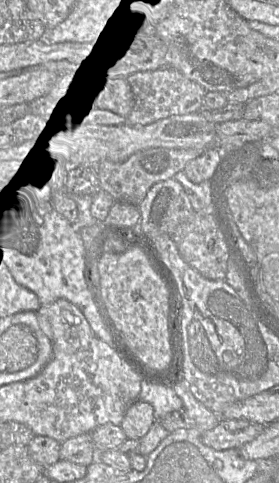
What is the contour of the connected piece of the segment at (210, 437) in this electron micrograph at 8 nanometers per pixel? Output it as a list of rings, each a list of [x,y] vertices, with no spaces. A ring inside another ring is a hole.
[[[221,420],[215,428],[203,433],[201,440],[218,451],[239,449],[254,440],[263,429],[263,425],[247,420]]]

